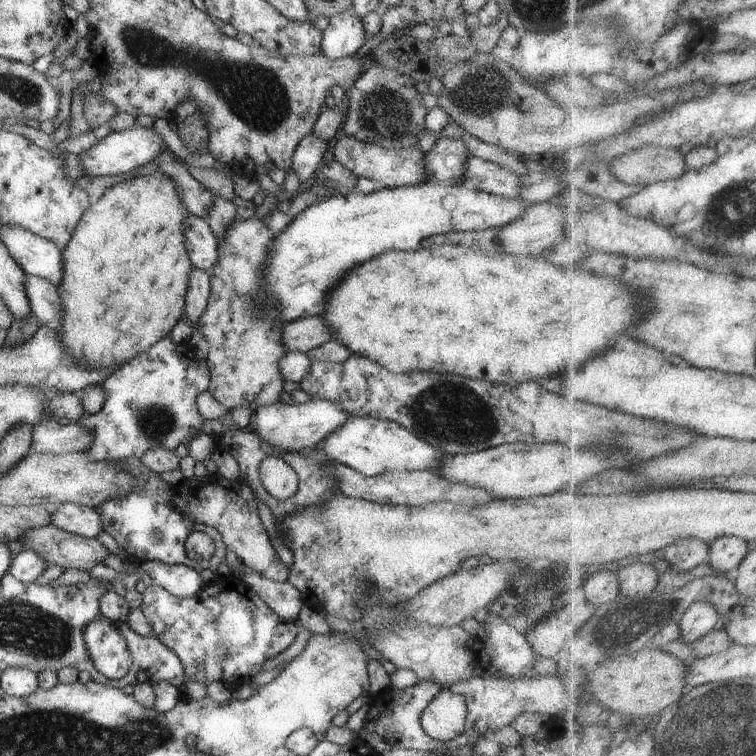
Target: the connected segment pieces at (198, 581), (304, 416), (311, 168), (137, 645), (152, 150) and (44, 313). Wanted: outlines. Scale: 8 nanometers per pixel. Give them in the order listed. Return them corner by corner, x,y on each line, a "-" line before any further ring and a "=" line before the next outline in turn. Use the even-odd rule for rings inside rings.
148,561
139,565
150,576
153,584
178,598
196,596
205,585
201,574
184,564
168,565
164,562
=
310,400
305,404
272,404
272,406
258,407
254,410
250,423
250,430
260,434
264,442
268,442
274,448
286,450
286,452
299,452
301,449
316,447
326,440
332,432
349,419
349,413
340,404
334,404
330,400
=
310,132
306,134
300,144
298,144
292,156
292,166
290,169
296,173
300,184
307,182
312,174
323,164
324,153
328,143
316,134
=
112,621
112,624
116,625
116,630
122,634
126,644
129,646
129,652
133,658
133,665
126,676
120,680
120,682
114,682
112,687
117,687
118,689
123,689
128,685
135,686
138,682
156,684
156,682
172,682
172,686
176,688
181,687
185,684
184,668
182,668
182,662
180,658
158,641
158,638
153,638
149,636
146,638
136,634
130,629
127,622
119,623
=
136,124
132,129
121,132
111,132
100,140
90,152
80,154
80,164
82,164
84,176
91,179
98,176
115,176
134,171
143,165
154,162
158,154
162,154
168,148
166,141
157,132
156,128
146,128
=
28,276
26,280
26,296
36,322
44,322
46,326
59,327
64,316
64,306
57,287
41,277

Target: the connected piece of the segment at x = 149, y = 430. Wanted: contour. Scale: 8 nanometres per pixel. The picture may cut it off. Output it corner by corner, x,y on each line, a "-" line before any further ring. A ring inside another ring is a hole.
169,336
162,338
148,350
134,356
130,362
115,370
101,383
105,390
106,401
97,414
82,416
77,424
88,428
94,436
88,450
84,450
92,460
120,461
135,457
140,459
144,452
156,446
164,446
175,450
179,444
189,446
190,442
202,433
203,417
198,411
197,396
209,390
212,374
207,366
207,360
198,358
193,347
187,342
175,344

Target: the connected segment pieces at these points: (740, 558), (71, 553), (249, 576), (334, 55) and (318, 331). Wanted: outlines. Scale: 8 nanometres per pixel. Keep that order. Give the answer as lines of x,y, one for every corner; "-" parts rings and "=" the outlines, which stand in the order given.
724,535
711,543
710,564
716,572
726,574
734,568
741,568
752,548
742,537
=
56,526
32,528
24,536
20,536
23,548
42,554
44,560
57,564
64,569
75,568
89,571
96,564
102,564
109,550
98,538
84,538
78,535
66,534
=
242,566
238,570
237,578
240,578
249,589
253,589
268,608
276,612
282,620
298,625
298,614
304,605
300,592
292,584
287,581
280,583
266,580
248,566
=
352,10
330,15
328,28
321,32
321,51
329,60
353,57
365,43
362,18
=
312,316
286,323
282,340
288,351
306,353
326,344
328,340
334,340
334,334
322,316

